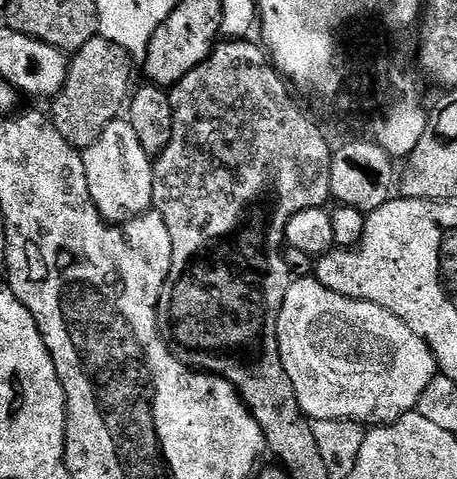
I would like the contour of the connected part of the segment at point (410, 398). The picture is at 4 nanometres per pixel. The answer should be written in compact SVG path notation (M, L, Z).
M313 276L291 280L290 289L287 291L286 298L282 304L280 325L284 330L285 344L286 341L290 344L290 353L288 349L289 360L290 357L294 360L294 369L292 365L292 376L294 378L294 387L298 391L298 402L307 417L314 421L336 419L337 421L361 421L363 423L369 423L374 427L389 425L392 421L399 421L403 413L417 410L418 406L423 404L425 397L422 396L429 391L430 384L434 381L434 376L439 376L440 373L438 360L434 357L433 351L430 350L429 343L420 335L416 335L416 331L412 331L412 327L408 327L408 323L404 323L404 319L400 319L394 315L392 311L388 311L376 303L357 301L351 297L340 295L336 291L328 291L328 287L324 287Z

